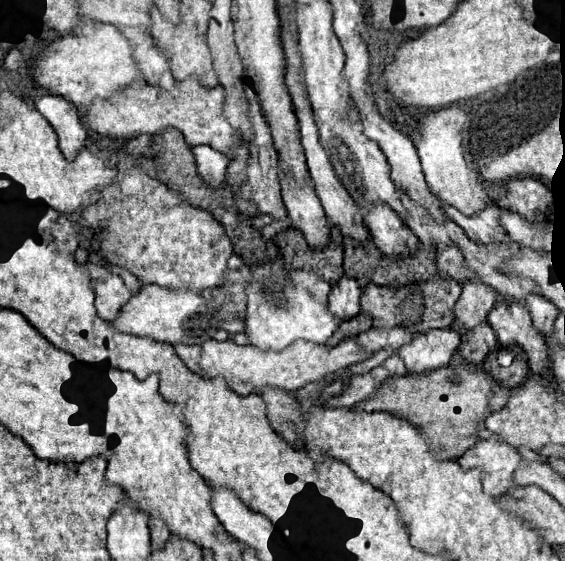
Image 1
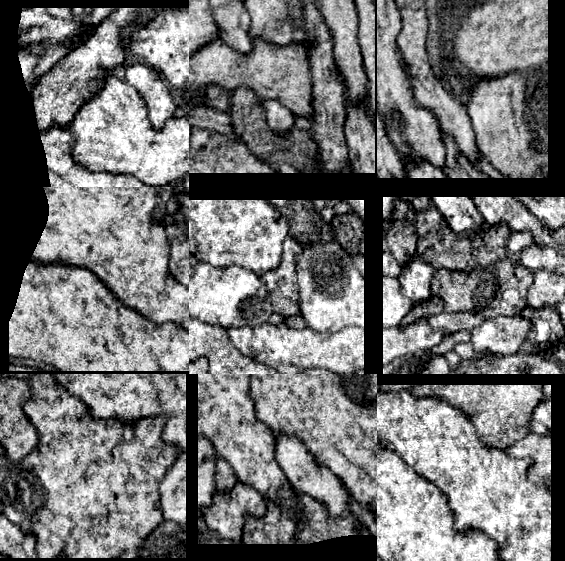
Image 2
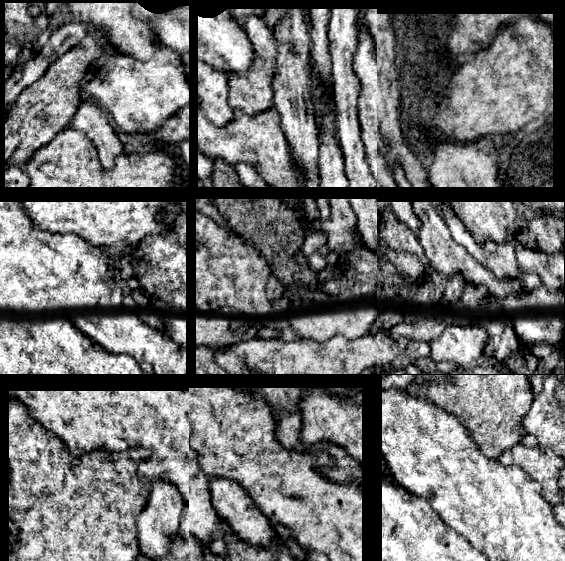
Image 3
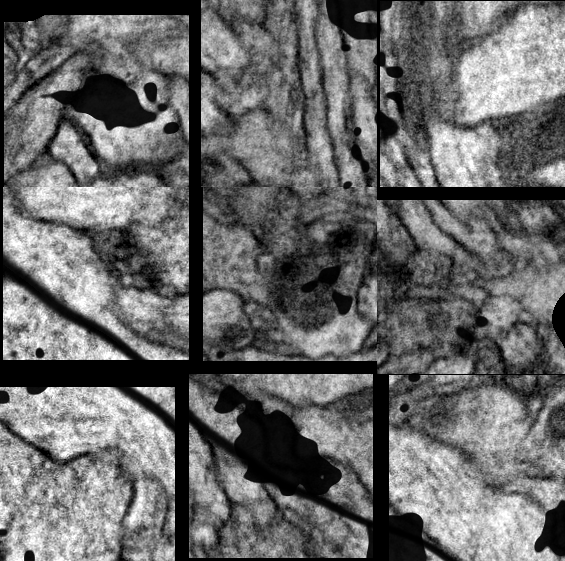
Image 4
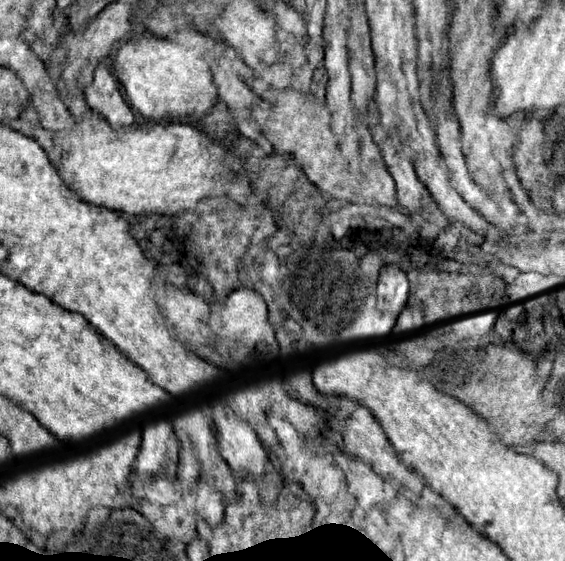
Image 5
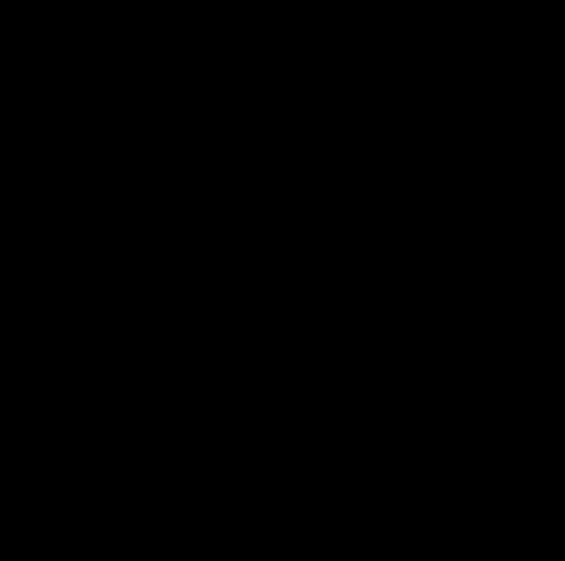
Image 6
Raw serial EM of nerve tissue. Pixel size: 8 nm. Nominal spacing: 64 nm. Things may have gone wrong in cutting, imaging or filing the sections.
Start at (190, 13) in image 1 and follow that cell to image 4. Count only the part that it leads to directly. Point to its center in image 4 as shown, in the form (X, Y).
(243, 97)

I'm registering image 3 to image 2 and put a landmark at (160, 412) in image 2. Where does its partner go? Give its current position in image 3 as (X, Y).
(135, 452)

